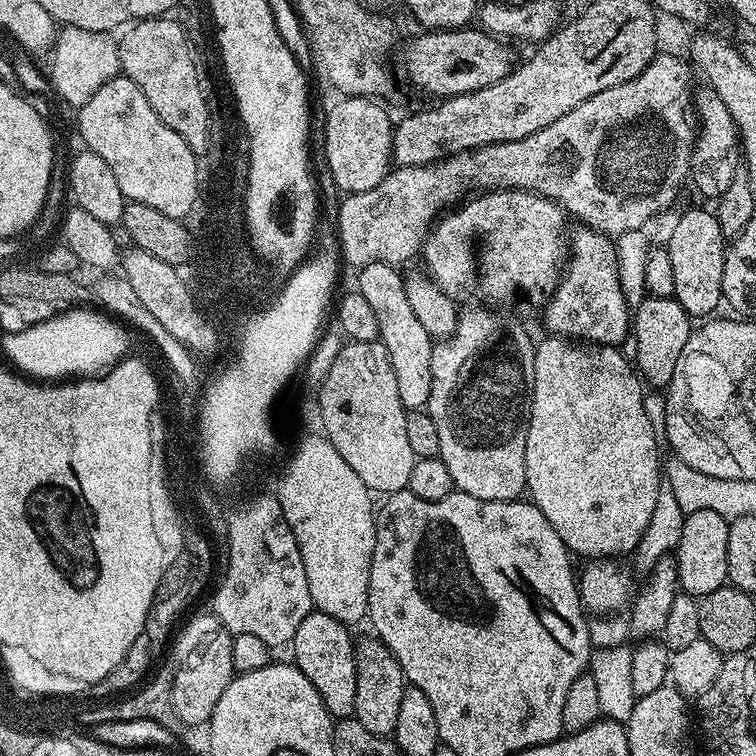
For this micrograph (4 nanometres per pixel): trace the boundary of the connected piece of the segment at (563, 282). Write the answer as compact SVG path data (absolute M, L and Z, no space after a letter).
M583 226L577 227L577 232L570 236L570 251L566 256L566 271L561 275L560 282L557 284L556 289L552 291L550 302L543 305L544 311L544 324L548 327L547 331L554 336L562 336L587 342L590 344L610 344L613 346L623 345L623 340L626 341L630 336L630 306L626 302L626 298L622 294L622 282L618 282L618 264L616 262L616 246L609 237L603 236L600 232L595 232L593 228L585 228Z

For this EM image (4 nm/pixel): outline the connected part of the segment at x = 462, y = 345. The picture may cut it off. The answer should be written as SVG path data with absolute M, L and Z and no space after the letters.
M480 306L484 308L468 308L459 313L456 318L456 329L452 336L448 336L445 340L433 343L432 346L432 361L430 362L430 398L428 399L428 407L426 409L430 418L434 418L434 426L438 426L438 440L440 442L440 460L446 462L446 470L450 470L450 478L454 478L456 488L461 492L470 494L474 498L482 498L483 500L519 500L525 495L528 483L526 482L526 434L528 433L528 423L530 422L530 414L532 413L532 375L534 374L534 340L528 337L528 332L515 320L512 316L507 316L507 311L493 310L488 306Z

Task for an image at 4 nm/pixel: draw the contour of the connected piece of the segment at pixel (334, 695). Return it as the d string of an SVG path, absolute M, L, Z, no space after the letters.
M315 610L308 612L306 618L294 630L290 645L291 659L298 670L310 678L310 683L318 690L326 710L334 718L348 718L356 711L358 678L356 677L356 644L350 633L349 625L330 618Z

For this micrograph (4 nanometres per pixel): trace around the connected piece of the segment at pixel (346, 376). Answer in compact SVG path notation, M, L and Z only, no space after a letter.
M379 339L345 343L319 392L318 409L325 420L323 435L327 436L334 450L346 458L350 470L354 470L354 474L358 474L358 478L362 478L362 482L366 482L373 493L405 491L410 482L410 470L414 470L414 462L418 458L414 450L410 450L410 442L406 438L408 412L402 406L402 398L398 398L398 381L394 379L394 366L390 366L390 354L386 354L386 346Z

